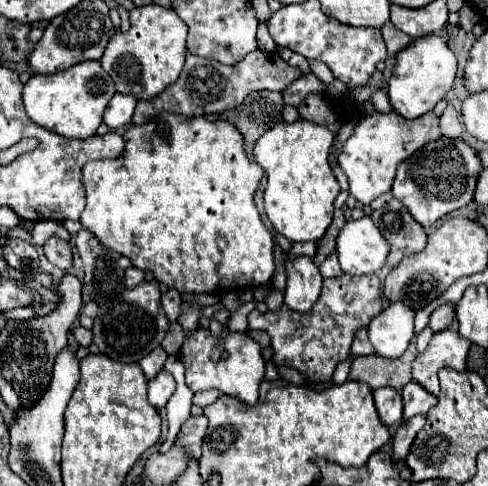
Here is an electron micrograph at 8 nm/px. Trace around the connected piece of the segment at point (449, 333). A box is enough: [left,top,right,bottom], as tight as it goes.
[413,321,471,395]

